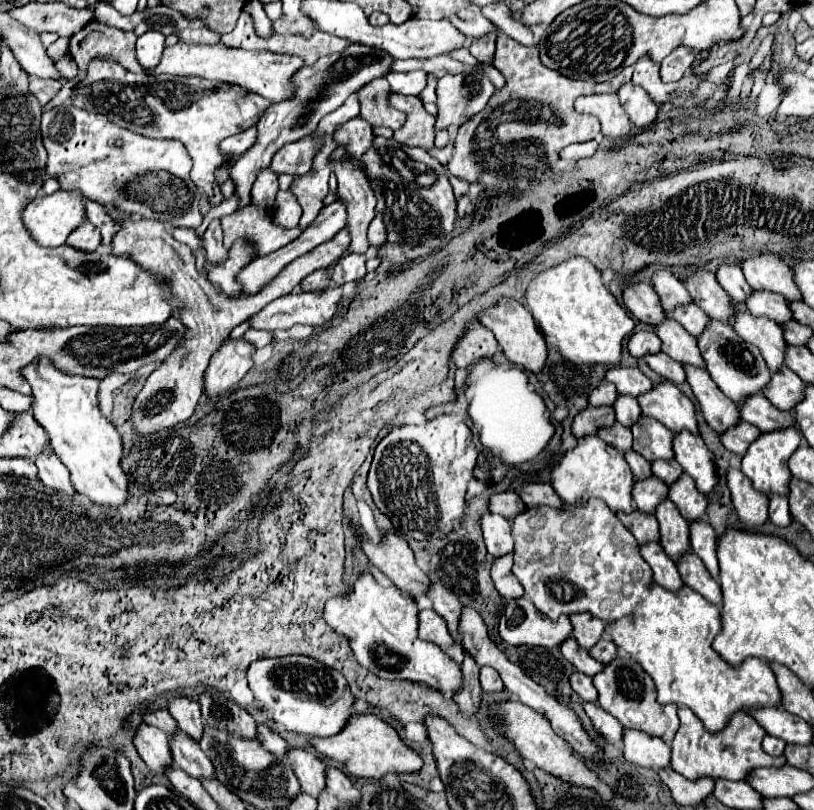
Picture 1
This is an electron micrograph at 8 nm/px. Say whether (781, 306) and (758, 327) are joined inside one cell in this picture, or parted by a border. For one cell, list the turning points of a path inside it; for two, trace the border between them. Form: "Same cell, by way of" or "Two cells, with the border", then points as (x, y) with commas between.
Two cells, with the border (744, 307), (746, 307), (746, 309), (754, 317), (769, 318), (769, 320), (773, 320), (773, 322), (776, 322), (779, 326), (783, 327)

